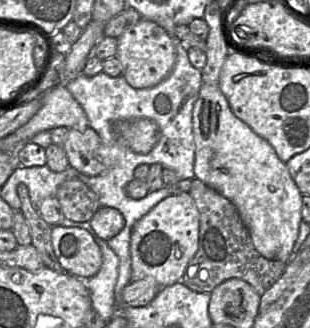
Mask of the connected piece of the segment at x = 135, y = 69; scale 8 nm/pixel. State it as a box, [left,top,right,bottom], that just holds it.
[116,18,177,89]

